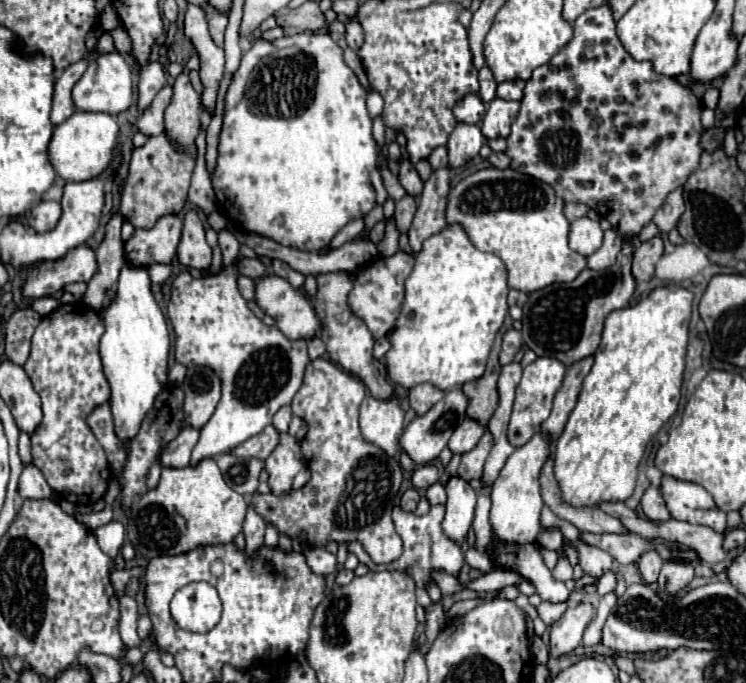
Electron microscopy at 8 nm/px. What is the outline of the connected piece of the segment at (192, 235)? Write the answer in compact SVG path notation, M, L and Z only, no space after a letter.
M190 210L184 216L182 238L180 238L176 256L180 260L180 264L184 264L188 268L204 270L210 266L212 248L208 246L208 242L204 238L202 220L198 218L198 214L194 210Z

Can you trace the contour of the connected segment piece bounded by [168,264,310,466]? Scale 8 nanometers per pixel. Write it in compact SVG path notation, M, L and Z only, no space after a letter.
M232 264L232 266L224 268L220 274L202 276L202 278L192 278L184 270L172 282L172 296L168 302L168 318L172 322L174 338L176 338L176 342L174 342L176 362L184 364L186 368L208 366L222 380L222 398L220 398L212 418L200 430L200 440L198 440L196 448L192 450L190 466L196 466L204 458L232 452L236 446L240 446L248 438L260 434L272 422L272 416L284 404L292 402L294 394L302 386L306 364L310 362L304 338L290 340L276 326L266 326L266 324L262 324L262 320L258 320L254 316L254 312L248 308L248 302L238 292L238 286L236 286L238 276L240 274L238 274L236 266Z

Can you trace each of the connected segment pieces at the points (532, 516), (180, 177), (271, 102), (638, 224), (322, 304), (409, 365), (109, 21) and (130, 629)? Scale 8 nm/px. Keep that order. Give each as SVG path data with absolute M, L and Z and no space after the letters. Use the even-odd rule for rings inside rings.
M544 434L532 436L524 446L516 448L512 456L506 460L504 468L500 470L498 480L492 486L492 508L490 508L490 524L494 538L500 542L512 542L512 544L528 544L536 542L542 526L540 526L540 510L542 510L542 496L540 496L540 484L538 484L538 472L546 458L552 454L550 442Z
M166 134L148 138L148 142L142 148L136 148L132 152L130 174L120 204L122 216L134 228L152 228L158 222L158 218L166 214L178 214L188 198L192 170L194 170L194 160L184 152L178 152L174 144L170 144Z
M296 34L294 44L292 36L274 42L258 38L232 74L224 106L231 109L225 109L222 118L212 188L218 206L226 212L232 224L246 232L272 238L284 246L318 252L328 246L350 220L362 218L376 204L376 192L368 180L368 172L376 168L376 142L372 138L372 120L366 110L366 90L344 62L342 48L330 38L330 34ZM248 106L252 106L252 110L268 106L268 118L252 114Z
M604 4L600 8L592 8L592 10L586 10L582 16L578 16L578 20L574 22L574 36L572 40L560 48L552 58L550 62L538 66L534 72L532 72L532 78L526 82L526 88L524 88L524 98L522 98L522 108L516 116L516 120L512 122L512 132L510 136L506 138L508 142L508 148L506 148L506 154L512 158L512 168L522 172L522 174L528 174L532 178L538 178L550 186L554 186L556 190L556 196L560 196L564 202L582 202L586 204L588 208L596 210L602 218L606 218L612 228L616 230L618 236L622 238L632 238L632 236L638 236L640 230L652 220L654 212L664 204L664 198L680 188L688 174L692 170L696 170L698 162L700 162L700 154L702 154L702 148L700 148L700 132L702 132L702 124L700 124L700 110L702 110L702 102L692 94L690 88L678 84L674 78L668 78L668 76L660 76L652 70L652 64L650 62L636 62L626 50L624 46L620 44L618 36L616 36L616 22L612 18L612 10Z
M328 272L328 274L318 274L318 294L316 300L312 302L314 312L322 324L322 332L320 338L326 344L326 352L330 354L330 360L334 364L340 364L346 372L358 376L368 390L372 392L374 398L392 398L394 388L392 384L386 380L386 370L382 366L382 362L372 358L372 348L374 348L374 338L368 332L366 324L354 316L348 308L348 292L352 290L352 274L348 272Z
M458 224L448 226L440 234L428 238L420 254L414 258L412 274L406 280L406 296L402 302L400 318L388 334L390 350L384 356L384 366L388 370L388 378L406 390L428 382L438 390L448 392L484 374L496 332L508 314L506 268L496 254L476 250Z
M108 4L108 6L106 6L104 14L100 16L100 24L102 24L104 32L108 32L108 30L112 30L112 28L120 26L120 20L118 20L118 14L116 14L116 10L112 8L112 4Z
M128 594L120 596L120 636L126 648L140 646L140 638L136 634L136 622L138 622L138 608L136 600Z

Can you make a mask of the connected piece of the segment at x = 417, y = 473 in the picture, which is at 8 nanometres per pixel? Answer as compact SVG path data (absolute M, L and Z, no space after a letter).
M426 464L426 466L418 466L414 472L412 472L412 484L416 490L426 490L428 486L436 484L440 480L440 474L438 474L438 468L434 464Z

